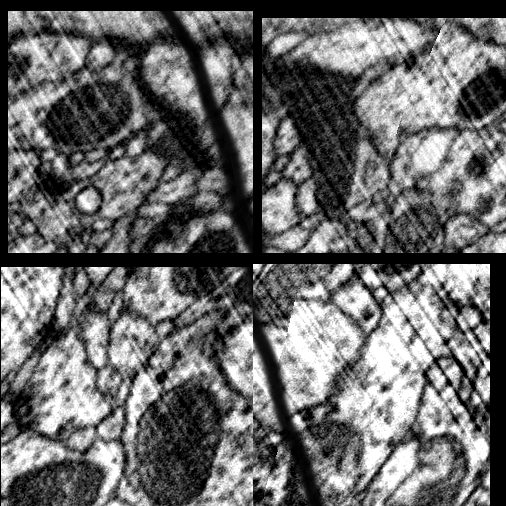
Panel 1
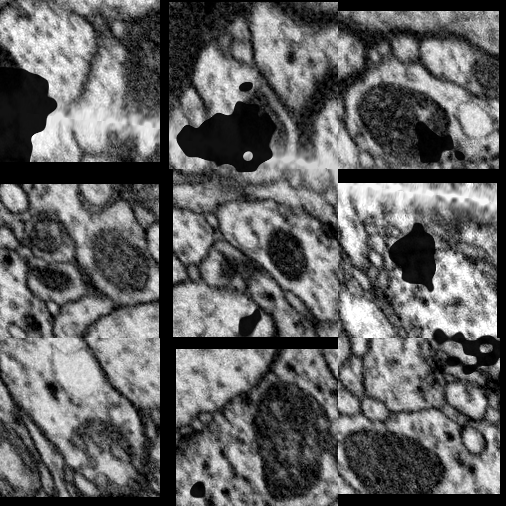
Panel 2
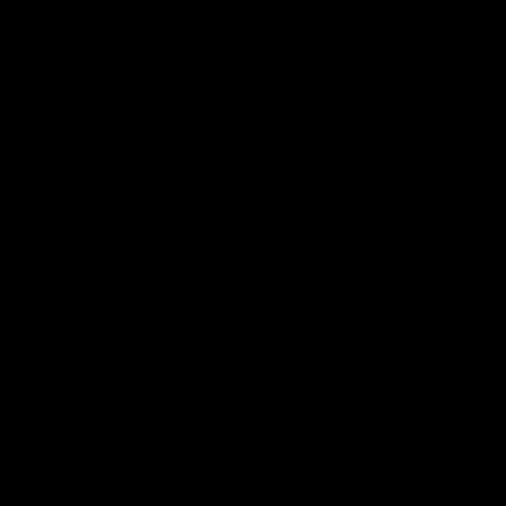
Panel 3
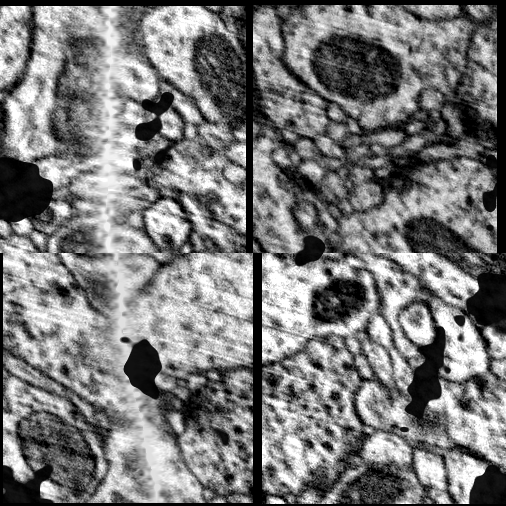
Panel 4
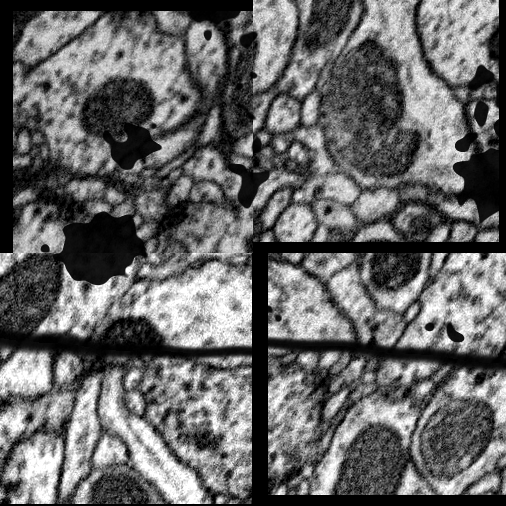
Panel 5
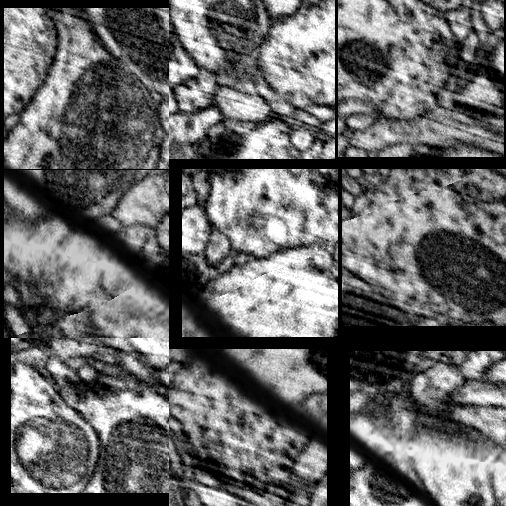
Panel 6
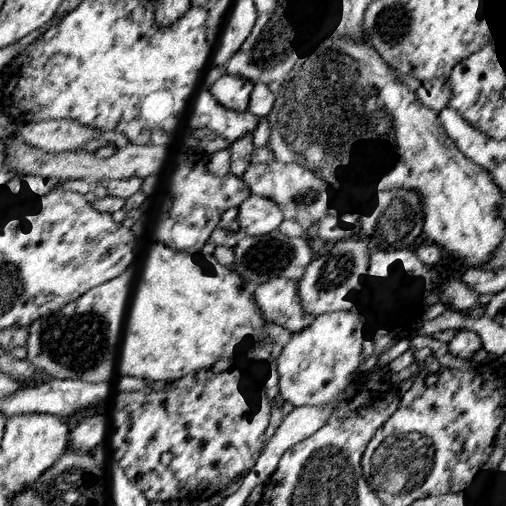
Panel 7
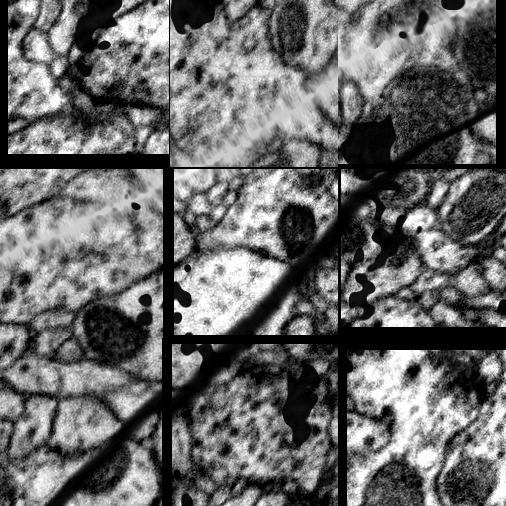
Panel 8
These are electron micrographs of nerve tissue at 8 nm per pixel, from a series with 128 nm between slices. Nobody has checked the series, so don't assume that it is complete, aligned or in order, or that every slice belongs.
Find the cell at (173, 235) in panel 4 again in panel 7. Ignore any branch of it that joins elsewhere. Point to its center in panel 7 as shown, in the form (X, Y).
(259, 216)

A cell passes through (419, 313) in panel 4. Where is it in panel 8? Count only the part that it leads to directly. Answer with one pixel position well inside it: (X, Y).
(57, 251)

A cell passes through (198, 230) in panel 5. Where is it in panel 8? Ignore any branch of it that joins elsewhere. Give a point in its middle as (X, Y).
(292, 219)

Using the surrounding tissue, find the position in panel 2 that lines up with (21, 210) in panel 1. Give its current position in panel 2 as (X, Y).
(452, 216)

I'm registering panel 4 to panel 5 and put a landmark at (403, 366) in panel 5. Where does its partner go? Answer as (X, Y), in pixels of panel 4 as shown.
(103, 370)

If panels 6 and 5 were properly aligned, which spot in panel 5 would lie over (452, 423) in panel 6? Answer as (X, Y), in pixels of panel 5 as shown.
(40, 392)

